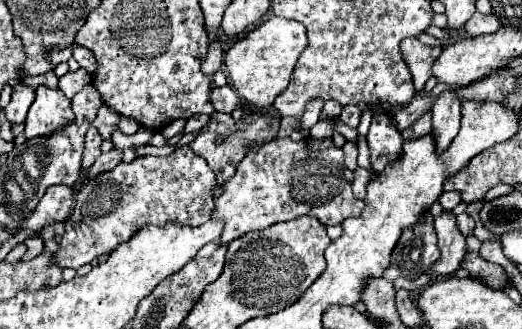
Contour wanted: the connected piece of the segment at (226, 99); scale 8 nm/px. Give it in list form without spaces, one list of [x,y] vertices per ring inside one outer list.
[[[222,86],[222,88],[212,88],[212,96],[210,102],[214,104],[214,108],[218,112],[224,114],[232,114],[236,108],[240,108],[240,98],[236,96],[236,92],[230,86]]]

